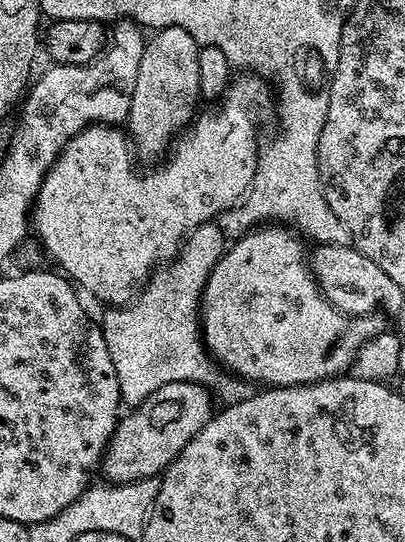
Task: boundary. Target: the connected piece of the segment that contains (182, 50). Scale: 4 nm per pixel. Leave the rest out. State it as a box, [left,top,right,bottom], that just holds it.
[127,27,201,159]

